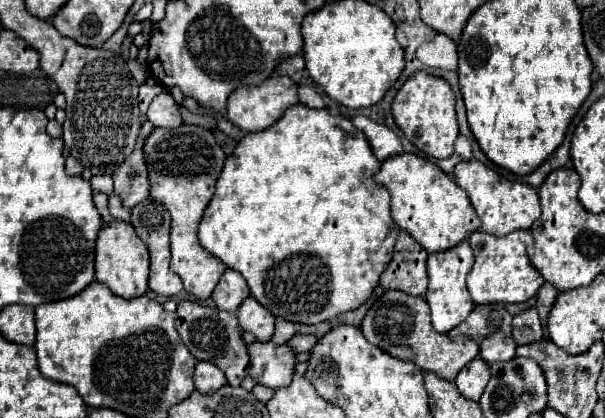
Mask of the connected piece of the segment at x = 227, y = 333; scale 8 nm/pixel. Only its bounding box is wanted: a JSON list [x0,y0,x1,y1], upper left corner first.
[175,301,251,387]

